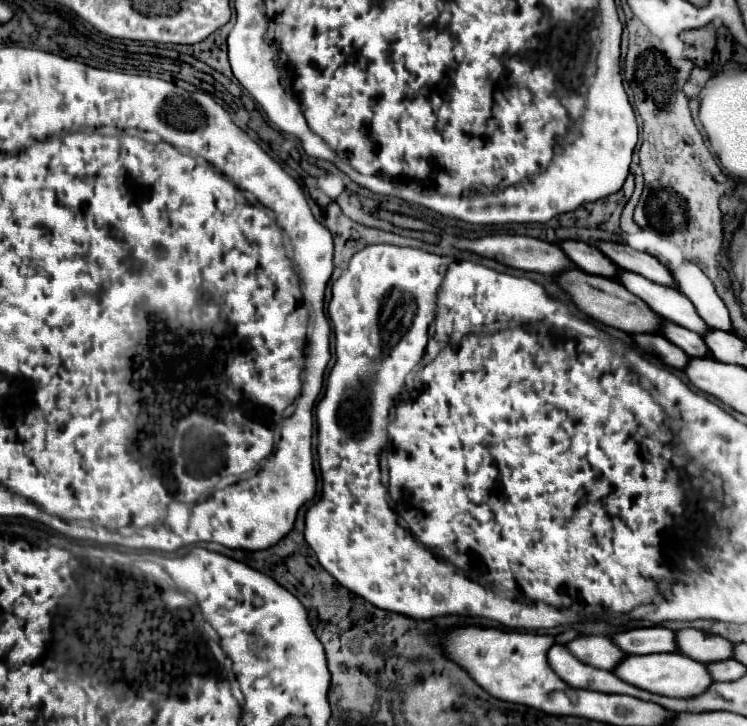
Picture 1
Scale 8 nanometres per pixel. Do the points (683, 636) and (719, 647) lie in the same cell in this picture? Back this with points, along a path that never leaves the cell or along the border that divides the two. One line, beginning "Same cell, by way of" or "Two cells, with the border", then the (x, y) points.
Same cell, by way of (716, 650)

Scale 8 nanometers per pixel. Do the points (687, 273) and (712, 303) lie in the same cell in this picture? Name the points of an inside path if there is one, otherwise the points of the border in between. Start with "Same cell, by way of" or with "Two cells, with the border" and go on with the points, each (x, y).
Same cell, by way of (699, 288)

